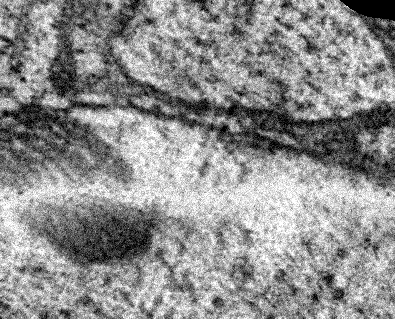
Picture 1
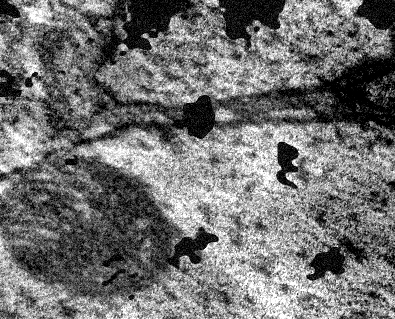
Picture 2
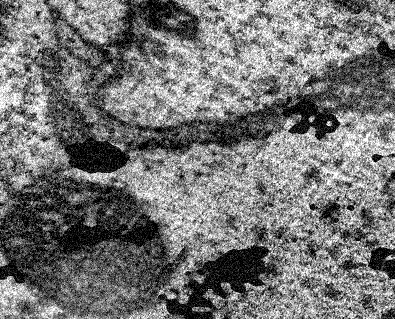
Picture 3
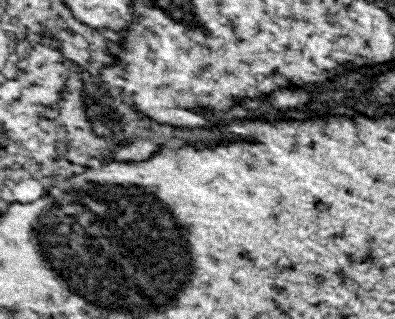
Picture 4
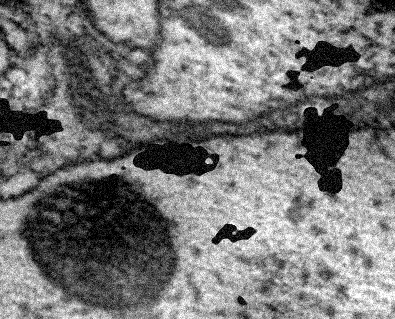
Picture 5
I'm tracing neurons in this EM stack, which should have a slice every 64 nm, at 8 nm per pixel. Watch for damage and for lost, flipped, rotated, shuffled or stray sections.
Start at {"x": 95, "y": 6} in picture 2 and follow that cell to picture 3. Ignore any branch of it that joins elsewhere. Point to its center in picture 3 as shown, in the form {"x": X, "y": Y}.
{"x": 96, "y": 3}

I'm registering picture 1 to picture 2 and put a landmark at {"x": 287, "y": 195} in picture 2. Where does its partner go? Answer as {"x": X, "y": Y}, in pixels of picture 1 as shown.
{"x": 284, "y": 216}

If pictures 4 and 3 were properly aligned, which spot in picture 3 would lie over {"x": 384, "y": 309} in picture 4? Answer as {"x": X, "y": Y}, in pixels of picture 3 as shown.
{"x": 377, "y": 286}

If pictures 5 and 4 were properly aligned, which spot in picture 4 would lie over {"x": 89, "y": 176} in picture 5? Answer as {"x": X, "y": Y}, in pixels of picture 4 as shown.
{"x": 107, "y": 184}

